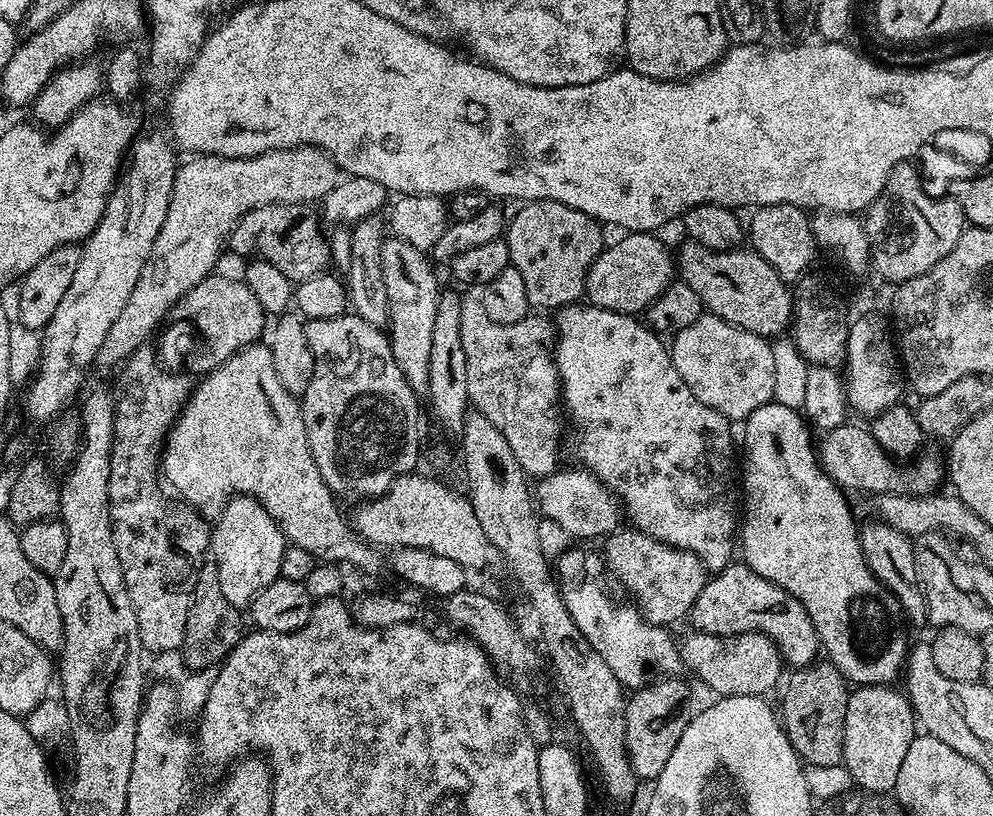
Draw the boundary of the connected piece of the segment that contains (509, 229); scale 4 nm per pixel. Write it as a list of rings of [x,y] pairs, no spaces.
[[[529,200],[517,208],[506,224],[508,259],[522,274],[529,305],[536,310],[559,310],[577,303],[584,296],[588,267],[606,247],[600,221],[553,200]]]

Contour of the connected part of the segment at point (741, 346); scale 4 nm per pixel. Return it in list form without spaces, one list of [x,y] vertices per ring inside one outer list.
[[[701,314],[694,326],[686,326],[686,330],[677,332],[670,344],[672,361],[678,374],[682,374],[682,382],[694,390],[694,398],[698,402],[706,402],[718,414],[722,414],[730,422],[743,422],[748,419],[758,406],[769,403],[774,394],[774,350],[765,337],[750,334],[750,330],[742,330],[730,322],[711,314]]]

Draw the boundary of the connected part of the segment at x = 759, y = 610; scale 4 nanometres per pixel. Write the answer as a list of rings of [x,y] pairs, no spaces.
[[[733,562],[722,571],[705,579],[702,594],[694,602],[690,613],[691,627],[698,632],[715,636],[731,636],[737,632],[760,632],[768,636],[780,651],[783,663],[793,669],[807,668],[821,655],[820,639],[810,622],[810,614],[786,590],[774,582],[754,574],[747,564]]]

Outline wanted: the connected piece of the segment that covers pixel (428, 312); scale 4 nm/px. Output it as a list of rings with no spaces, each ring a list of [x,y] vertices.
[[[389,235],[385,239],[380,269],[388,299],[386,328],[390,333],[394,362],[398,362],[398,370],[402,370],[406,382],[410,382],[417,394],[427,393],[430,382],[430,341],[434,335],[434,314],[438,314],[438,298],[442,291],[432,267],[433,261],[426,255],[425,249],[410,246],[410,242],[402,242],[402,238],[397,236]]]

